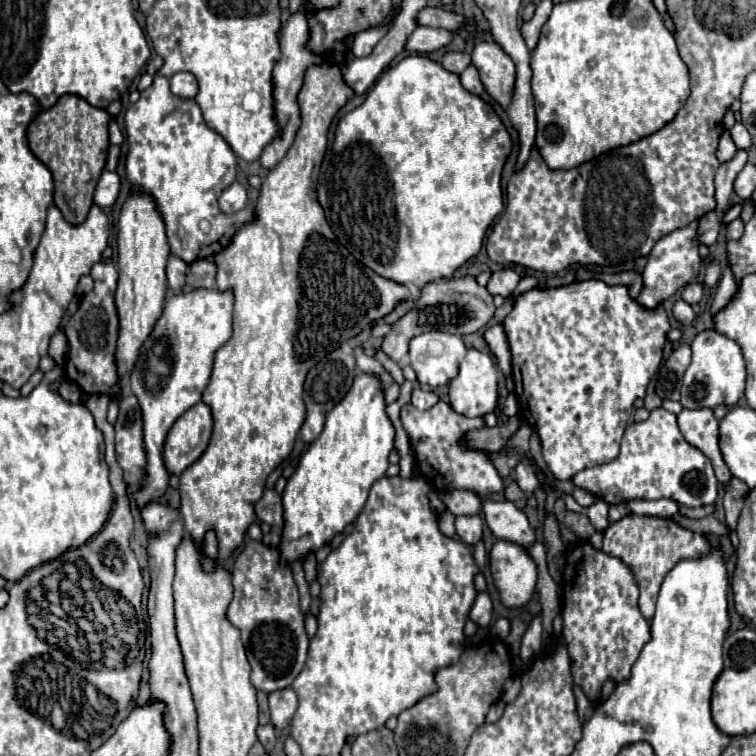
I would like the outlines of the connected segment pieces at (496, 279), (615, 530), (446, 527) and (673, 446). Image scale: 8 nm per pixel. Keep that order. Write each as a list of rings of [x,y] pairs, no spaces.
[[[505,268],[505,270],[493,272],[493,276],[487,284],[487,290],[489,290],[491,296],[501,294],[503,298],[509,298],[513,294],[517,282],[519,282],[519,274],[513,268]]]
[[[627,514],[625,518],[609,524],[603,532],[603,550],[609,556],[621,558],[633,572],[635,584],[639,586],[639,610],[651,620],[655,610],[657,592],[665,574],[683,558],[697,558],[709,550],[709,542],[703,534],[693,534],[687,528],[681,528],[673,518],[657,518],[657,516],[639,516]]]
[[[443,512],[439,516],[439,528],[441,528],[441,532],[445,536],[455,536],[455,524],[453,524],[453,520],[455,520],[455,516],[451,512]]]
[[[655,408],[645,422],[633,422],[627,426],[619,456],[607,464],[581,470],[577,478],[573,478],[573,484],[599,496],[607,504],[635,498],[671,498],[685,506],[705,506],[713,504],[717,498],[717,478],[711,460],[681,436],[677,416],[665,408]]]

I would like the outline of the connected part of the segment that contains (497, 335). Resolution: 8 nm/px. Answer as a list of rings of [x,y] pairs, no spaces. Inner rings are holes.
[[[495,324],[495,326],[487,328],[485,330],[485,340],[487,340],[491,352],[495,354],[501,372],[505,376],[509,376],[511,374],[511,352],[509,352],[509,344],[507,344],[507,336],[505,336],[503,326]]]

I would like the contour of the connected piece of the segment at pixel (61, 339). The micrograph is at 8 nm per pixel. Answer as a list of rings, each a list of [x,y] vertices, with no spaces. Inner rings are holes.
[[[57,332],[49,344],[49,356],[55,360],[57,366],[63,366],[65,364],[65,352],[67,352],[67,338],[63,332]]]

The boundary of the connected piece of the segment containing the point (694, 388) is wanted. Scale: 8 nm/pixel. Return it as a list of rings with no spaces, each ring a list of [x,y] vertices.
[[[703,330],[695,336],[693,344],[693,358],[685,372],[683,386],[681,386],[681,404],[683,408],[715,408],[719,404],[735,406],[745,392],[745,360],[741,348],[731,338],[719,334],[717,330]]]

